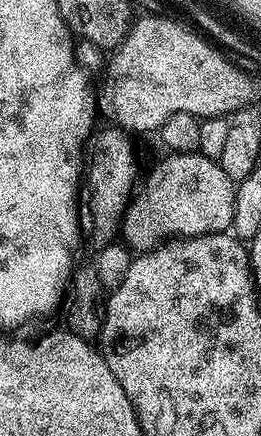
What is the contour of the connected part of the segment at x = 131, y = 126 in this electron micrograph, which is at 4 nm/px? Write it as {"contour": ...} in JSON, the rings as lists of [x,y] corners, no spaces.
{"contour":[[[171,18],[134,19],[126,40],[114,51],[115,67],[111,70],[111,106],[119,121],[116,123],[122,129],[128,132],[155,132],[161,124],[165,124],[165,120],[169,120],[169,116],[177,116],[177,112],[189,112],[200,120],[224,117],[223,72],[238,72],[239,68],[231,58],[229,60],[222,54],[223,50],[218,45],[212,44],[200,34],[194,34],[189,27]]]}

